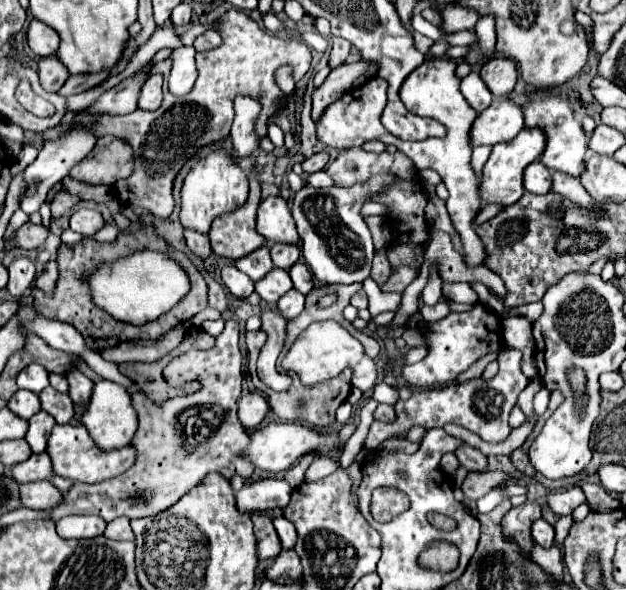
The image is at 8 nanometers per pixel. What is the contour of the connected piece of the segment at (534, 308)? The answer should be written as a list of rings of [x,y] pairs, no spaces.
[[[528,303],[528,305],[522,305],[518,309],[510,309],[508,315],[522,315],[526,317],[530,323],[534,323],[534,319],[538,319],[542,315],[542,303]]]

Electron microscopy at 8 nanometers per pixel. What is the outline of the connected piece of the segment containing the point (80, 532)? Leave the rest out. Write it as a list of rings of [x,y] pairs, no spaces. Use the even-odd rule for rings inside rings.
[[[68,515],[56,523],[58,535],[64,539],[82,539],[98,537],[104,533],[106,523],[94,515]]]

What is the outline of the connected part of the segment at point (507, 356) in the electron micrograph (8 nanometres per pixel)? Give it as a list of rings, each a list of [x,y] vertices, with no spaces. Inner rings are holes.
[[[510,349],[508,353],[502,353],[502,361],[500,361],[500,371],[496,377],[492,379],[484,379],[484,377],[476,377],[476,379],[468,379],[464,383],[450,383],[444,387],[434,387],[434,389],[424,389],[420,393],[414,393],[408,401],[398,401],[394,405],[396,409],[396,419],[390,423],[384,421],[374,421],[368,437],[364,441],[364,445],[374,451],[378,447],[378,443],[392,439],[392,437],[406,437],[406,433],[420,425],[424,429],[434,429],[434,427],[444,427],[446,423],[456,423],[472,433],[476,433],[478,437],[482,437],[484,441],[496,443],[508,437],[510,427],[508,427],[508,415],[512,411],[512,407],[516,405],[516,399],[520,395],[520,391],[528,385],[526,375],[522,373],[522,351],[518,349]]]

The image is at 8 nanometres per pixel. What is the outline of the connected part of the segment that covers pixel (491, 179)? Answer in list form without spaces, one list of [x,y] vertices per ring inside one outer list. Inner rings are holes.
[[[522,129],[510,143],[494,145],[492,153],[490,153],[490,157],[484,165],[482,179],[480,179],[478,191],[480,191],[482,205],[488,205],[488,203],[496,203],[496,205],[502,205],[502,207],[514,205],[524,193],[524,187],[522,187],[524,167],[540,157],[544,145],[546,145],[546,139],[544,139],[542,131],[538,131],[538,129]]]

